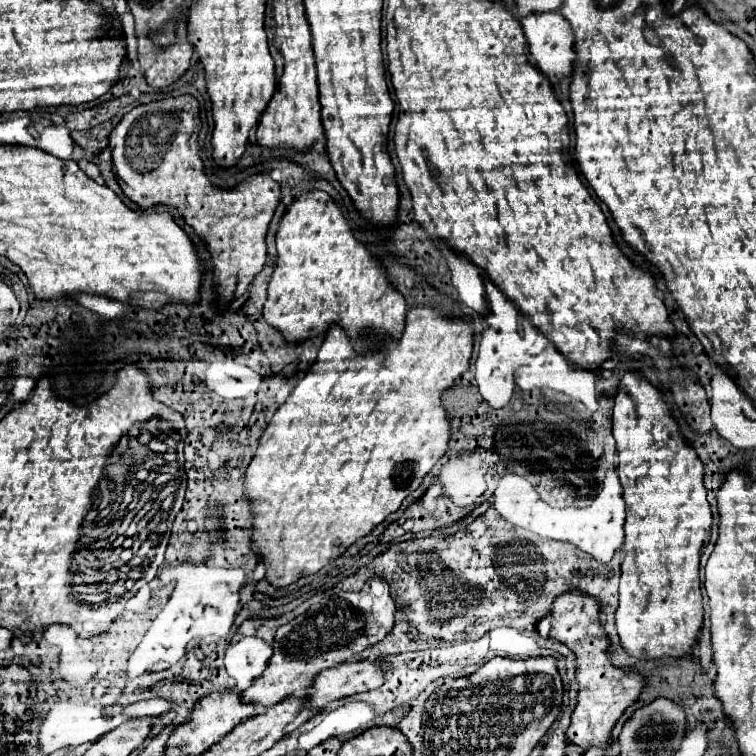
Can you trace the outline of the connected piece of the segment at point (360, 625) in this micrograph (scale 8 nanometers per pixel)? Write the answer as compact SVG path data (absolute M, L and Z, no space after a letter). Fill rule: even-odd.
M369 578L361 592L339 592L337 596L323 598L275 632L273 656L261 678L241 692L241 700L245 704L273 706L299 694L313 684L313 678L321 670L343 664L367 646L381 642L391 632L393 622L395 602L389 594L389 584L383 578Z

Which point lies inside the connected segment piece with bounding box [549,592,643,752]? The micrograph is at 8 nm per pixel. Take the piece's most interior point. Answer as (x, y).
(604, 693)

